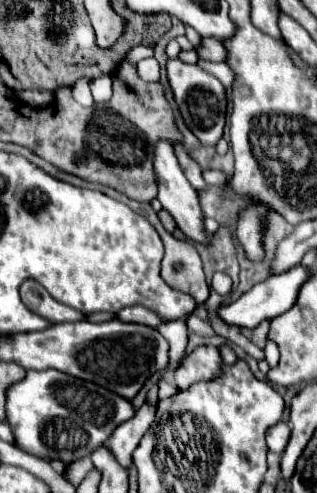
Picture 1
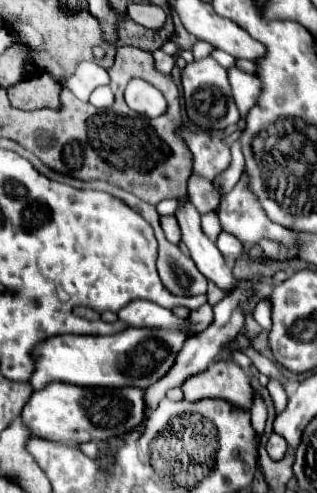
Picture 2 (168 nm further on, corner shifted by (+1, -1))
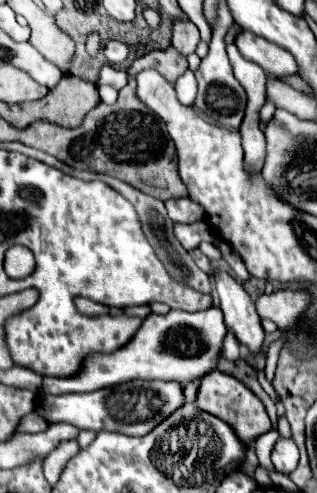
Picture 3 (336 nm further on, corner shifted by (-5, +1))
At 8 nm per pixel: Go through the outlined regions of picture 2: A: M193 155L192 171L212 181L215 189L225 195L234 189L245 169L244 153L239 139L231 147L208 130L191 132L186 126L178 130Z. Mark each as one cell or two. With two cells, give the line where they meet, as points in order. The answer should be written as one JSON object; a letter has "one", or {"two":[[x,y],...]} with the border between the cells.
{"A":{"two":[[231,147],[229,164],[212,181]]}}

